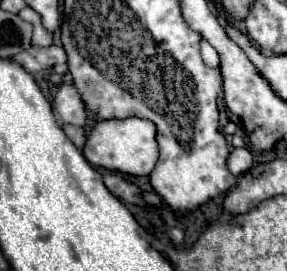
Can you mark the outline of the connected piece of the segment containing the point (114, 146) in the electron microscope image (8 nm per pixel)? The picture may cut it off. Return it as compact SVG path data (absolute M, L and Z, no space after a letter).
M127 116L123 120L121 118L97 120L91 126L83 154L93 166L103 166L103 168L123 172L123 174L133 174L133 176L147 176L151 174L151 170L159 160L159 146L155 136L157 136L155 124L145 118Z

